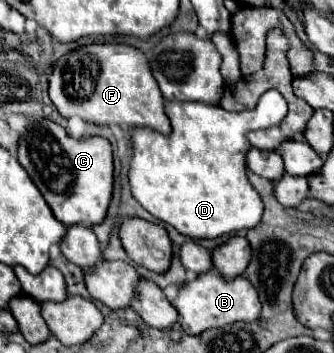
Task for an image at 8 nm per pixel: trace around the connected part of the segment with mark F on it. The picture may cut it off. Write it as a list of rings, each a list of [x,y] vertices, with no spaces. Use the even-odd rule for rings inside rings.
[[[92,43],[62,55],[48,75],[50,101],[62,117],[78,115],[90,123],[116,123],[120,127],[150,127],[170,133],[164,97],[152,81],[146,55],[126,43]]]

